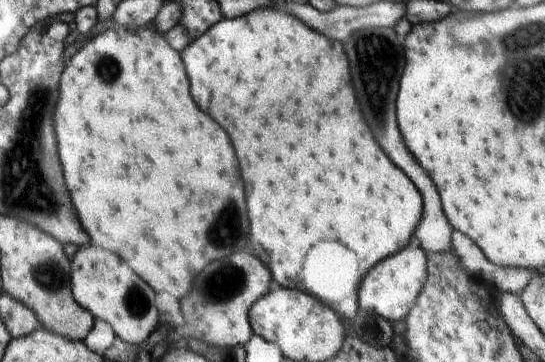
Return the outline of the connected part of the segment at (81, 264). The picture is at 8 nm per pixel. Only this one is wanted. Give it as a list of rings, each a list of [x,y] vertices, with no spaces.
[[[92,245],[77,248],[71,261],[71,290],[76,303],[89,311],[96,319],[103,319],[112,327],[115,335],[126,344],[141,344],[156,329],[160,311],[156,307],[156,293],[150,285],[146,285],[137,273],[134,273],[120,257],[108,253],[104,249],[94,249]]]

